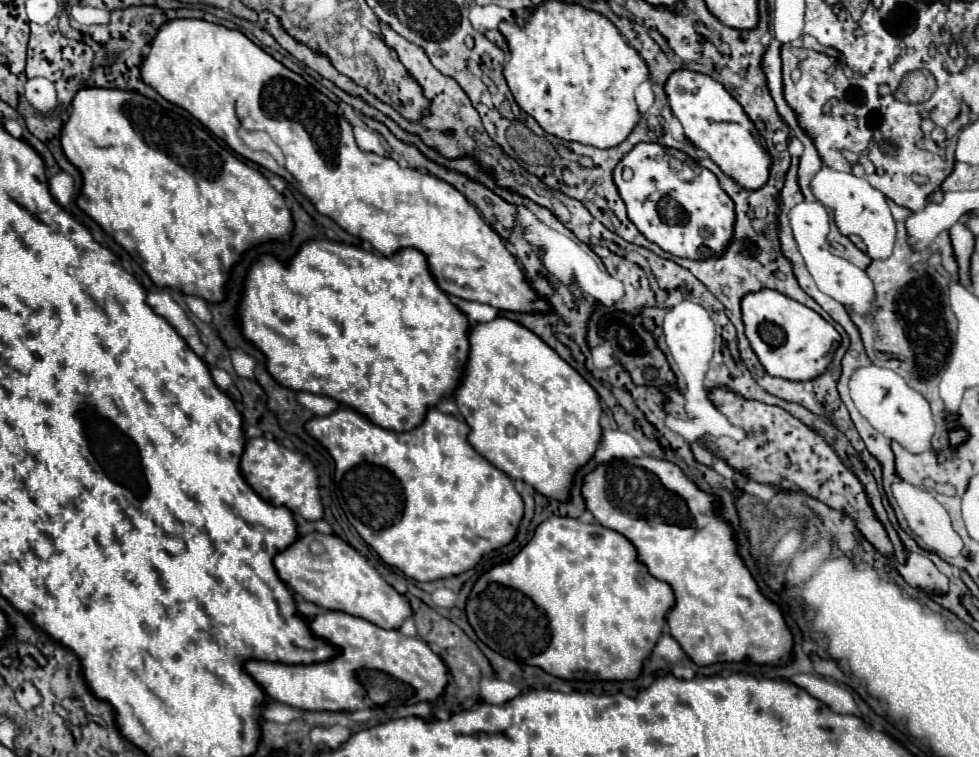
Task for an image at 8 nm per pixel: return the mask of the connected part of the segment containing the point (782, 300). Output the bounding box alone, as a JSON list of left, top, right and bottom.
[741,289,839,381]

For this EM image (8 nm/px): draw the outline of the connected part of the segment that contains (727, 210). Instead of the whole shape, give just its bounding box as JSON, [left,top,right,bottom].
[613,143,733,259]

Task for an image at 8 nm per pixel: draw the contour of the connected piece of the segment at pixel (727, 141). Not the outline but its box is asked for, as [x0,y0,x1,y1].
[665,71,771,189]

